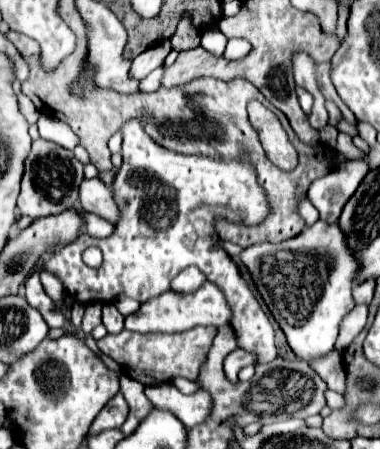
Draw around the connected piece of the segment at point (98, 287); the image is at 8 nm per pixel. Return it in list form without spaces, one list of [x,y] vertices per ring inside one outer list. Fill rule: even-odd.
[[[138,118],[128,120],[128,124],[122,126],[122,136],[124,136],[124,146],[122,146],[122,158],[124,164],[118,170],[112,192],[114,198],[118,198],[118,206],[122,210],[122,222],[118,228],[114,228],[114,234],[110,238],[92,238],[86,232],[78,242],[72,242],[70,246],[64,246],[62,250],[56,250],[54,254],[44,258],[46,270],[54,272],[66,286],[68,294],[80,302],[112,302],[116,296],[126,294],[138,302],[146,302],[170,288],[170,282],[178,272],[182,272],[188,266],[198,266],[204,276],[218,284],[222,292],[226,294],[226,300],[230,302],[230,308],[234,310],[234,330],[238,336],[238,346],[250,352],[256,352],[260,362],[270,362],[276,358],[276,346],[274,346],[274,328],[260,308],[258,300],[250,292],[248,284],[244,282],[242,276],[238,276],[238,268],[232,260],[228,260],[228,254],[218,246],[218,236],[214,232],[212,220],[216,216],[224,216],[232,222],[242,222],[242,224],[258,224],[262,218],[268,214],[266,206],[266,194],[256,182],[256,166],[248,160],[220,160],[220,158],[210,158],[204,154],[182,154],[168,150],[160,144],[156,144],[146,132],[144,126]],[[88,246],[98,246],[104,254],[104,262],[98,270],[88,268],[82,262],[82,252]]]

